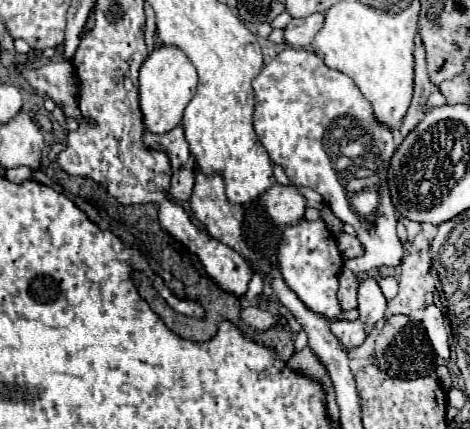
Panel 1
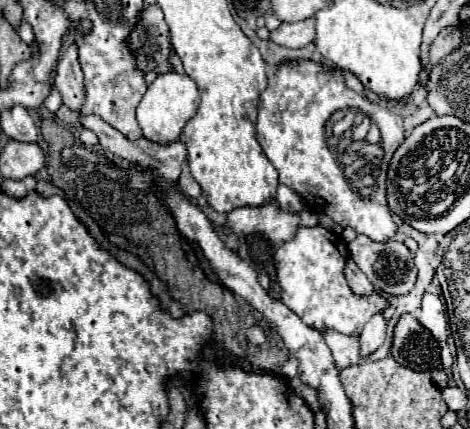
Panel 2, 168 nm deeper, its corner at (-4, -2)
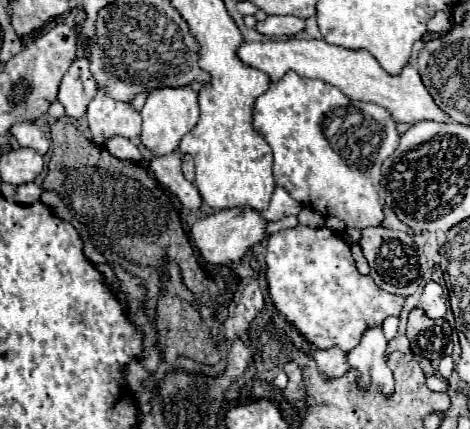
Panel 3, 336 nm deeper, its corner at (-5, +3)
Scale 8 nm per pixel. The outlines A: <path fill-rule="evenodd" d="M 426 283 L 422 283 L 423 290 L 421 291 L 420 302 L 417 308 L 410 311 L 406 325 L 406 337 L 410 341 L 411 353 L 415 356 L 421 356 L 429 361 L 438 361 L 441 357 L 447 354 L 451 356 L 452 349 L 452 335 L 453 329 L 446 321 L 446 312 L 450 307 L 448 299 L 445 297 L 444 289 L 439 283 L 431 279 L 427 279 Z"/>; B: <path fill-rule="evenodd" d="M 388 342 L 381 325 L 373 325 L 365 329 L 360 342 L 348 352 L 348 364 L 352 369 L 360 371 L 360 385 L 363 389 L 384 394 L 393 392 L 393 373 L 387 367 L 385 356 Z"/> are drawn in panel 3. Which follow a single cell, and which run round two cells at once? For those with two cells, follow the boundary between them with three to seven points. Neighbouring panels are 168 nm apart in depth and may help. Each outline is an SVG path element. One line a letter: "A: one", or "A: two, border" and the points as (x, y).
A: two, border (417, 308), (419, 307), (430, 318), (444, 319)
B: one

